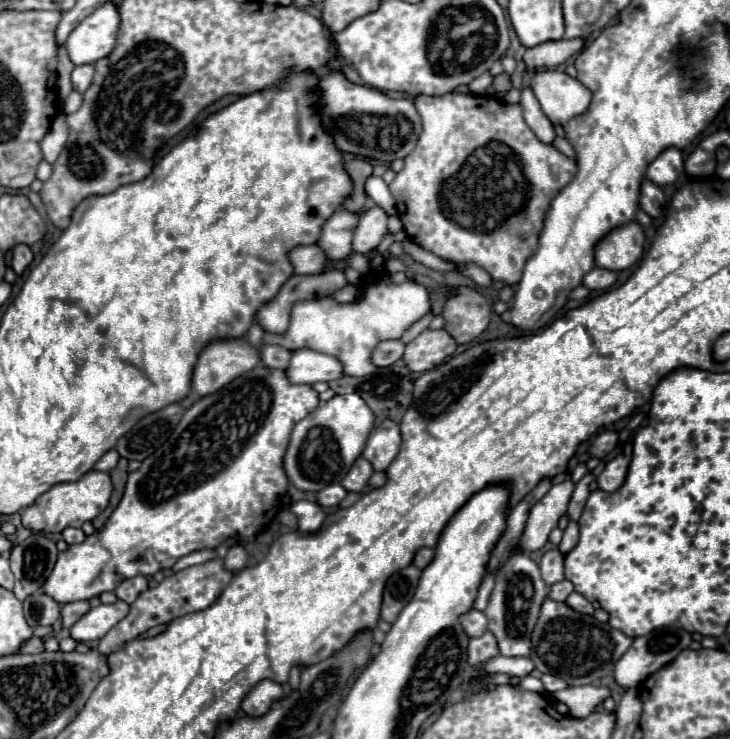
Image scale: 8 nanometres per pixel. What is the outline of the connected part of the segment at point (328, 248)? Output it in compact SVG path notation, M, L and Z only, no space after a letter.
M341 208L337 210L323 226L323 238L319 240L319 246L323 246L325 254L329 254L329 260L343 260L351 254L351 240L353 230L359 222L359 216Z

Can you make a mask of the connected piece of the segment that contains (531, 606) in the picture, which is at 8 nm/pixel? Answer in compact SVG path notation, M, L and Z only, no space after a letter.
M513 554L497 572L495 588L491 592L485 616L489 620L489 630L497 638L499 652L509 656L529 656L531 632L539 616L539 608L549 594L549 586L541 582L541 572L537 564L525 554Z

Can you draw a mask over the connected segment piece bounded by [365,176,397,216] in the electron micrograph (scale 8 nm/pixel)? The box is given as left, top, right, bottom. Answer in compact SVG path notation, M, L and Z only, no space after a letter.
M379 176L367 178L367 182L365 182L365 192L367 192L367 196L373 198L373 202L375 202L377 206L381 206L389 216L397 214L397 210L395 210L395 200L393 200L393 196L391 196L391 192L389 192L389 186L383 182L383 178L379 178Z

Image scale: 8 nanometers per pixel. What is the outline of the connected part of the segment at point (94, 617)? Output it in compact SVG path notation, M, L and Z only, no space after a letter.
M117 600L115 604L99 604L91 608L85 616L81 616L71 626L71 638L77 642L91 642L103 638L125 614L129 612L129 604Z

